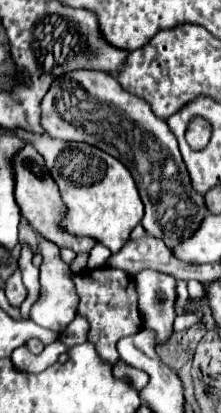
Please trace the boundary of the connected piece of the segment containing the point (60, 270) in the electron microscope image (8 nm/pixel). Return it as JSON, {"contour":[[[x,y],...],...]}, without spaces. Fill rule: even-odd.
{"contour":[[[42,236],[38,238],[38,252],[44,258],[40,266],[40,286],[42,288],[40,288],[40,300],[30,310],[30,320],[42,328],[62,332],[76,316],[76,292],[72,290],[72,282],[70,282],[70,268],[66,262],[62,262],[60,248]]]}

